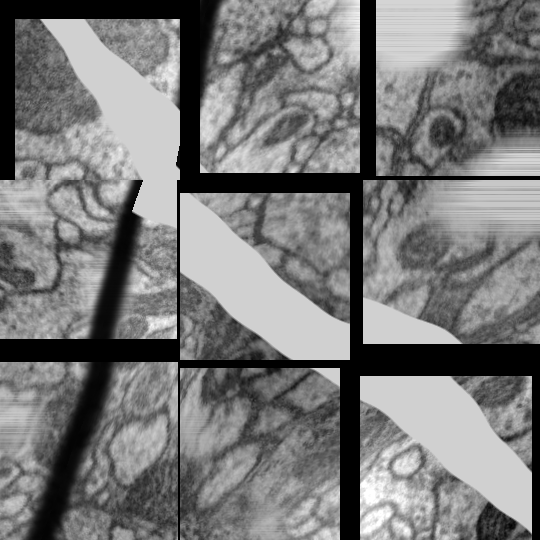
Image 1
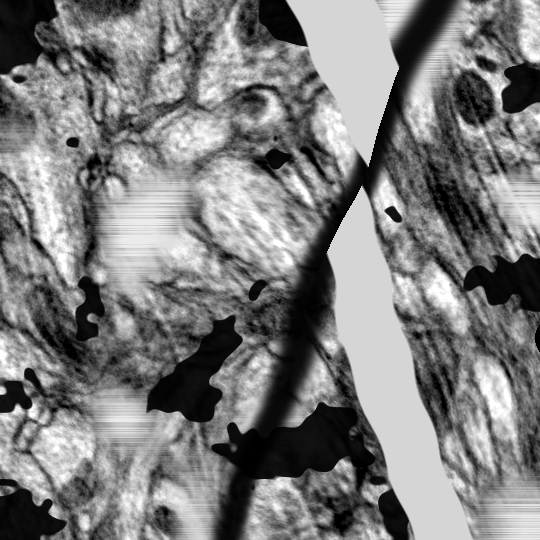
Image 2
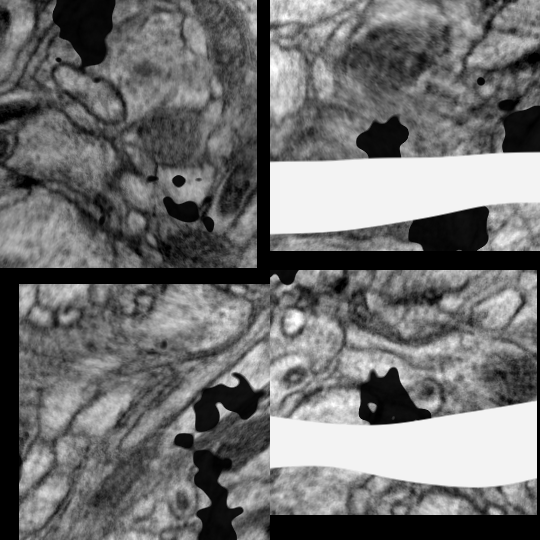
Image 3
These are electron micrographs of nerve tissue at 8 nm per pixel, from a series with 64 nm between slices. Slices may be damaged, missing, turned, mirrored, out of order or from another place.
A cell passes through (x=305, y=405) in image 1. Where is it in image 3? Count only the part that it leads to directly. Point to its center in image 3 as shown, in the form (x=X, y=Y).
(x=93, y=422)

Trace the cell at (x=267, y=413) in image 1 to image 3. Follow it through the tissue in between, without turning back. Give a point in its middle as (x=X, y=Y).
(x=68, y=451)

